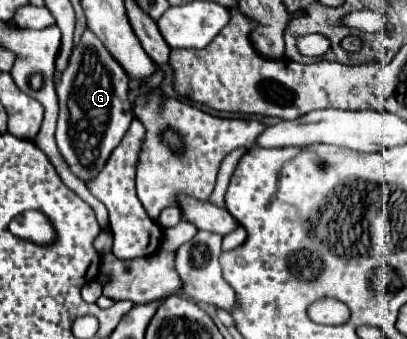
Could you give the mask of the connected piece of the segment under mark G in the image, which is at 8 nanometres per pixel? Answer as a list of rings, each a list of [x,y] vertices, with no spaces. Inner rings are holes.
[[[89,27],[85,29],[81,41],[73,47],[69,65],[57,85],[57,95],[57,147],[71,171],[79,179],[87,181],[103,169],[109,153],[115,149],[115,145],[119,145],[133,121],[129,103],[129,75]]]

